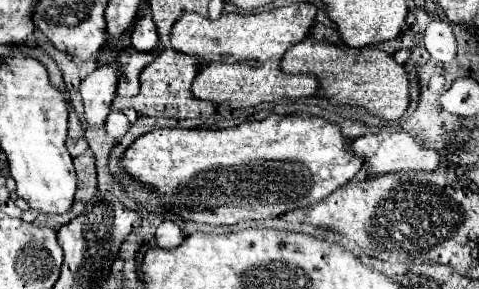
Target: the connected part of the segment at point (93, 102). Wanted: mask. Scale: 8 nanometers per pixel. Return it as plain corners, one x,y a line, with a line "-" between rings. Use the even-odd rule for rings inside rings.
113,59
111,63
97,67
91,75
81,81
79,91
85,103
85,121
89,125
99,127
105,123
111,111
111,101
115,99
119,75
119,61

